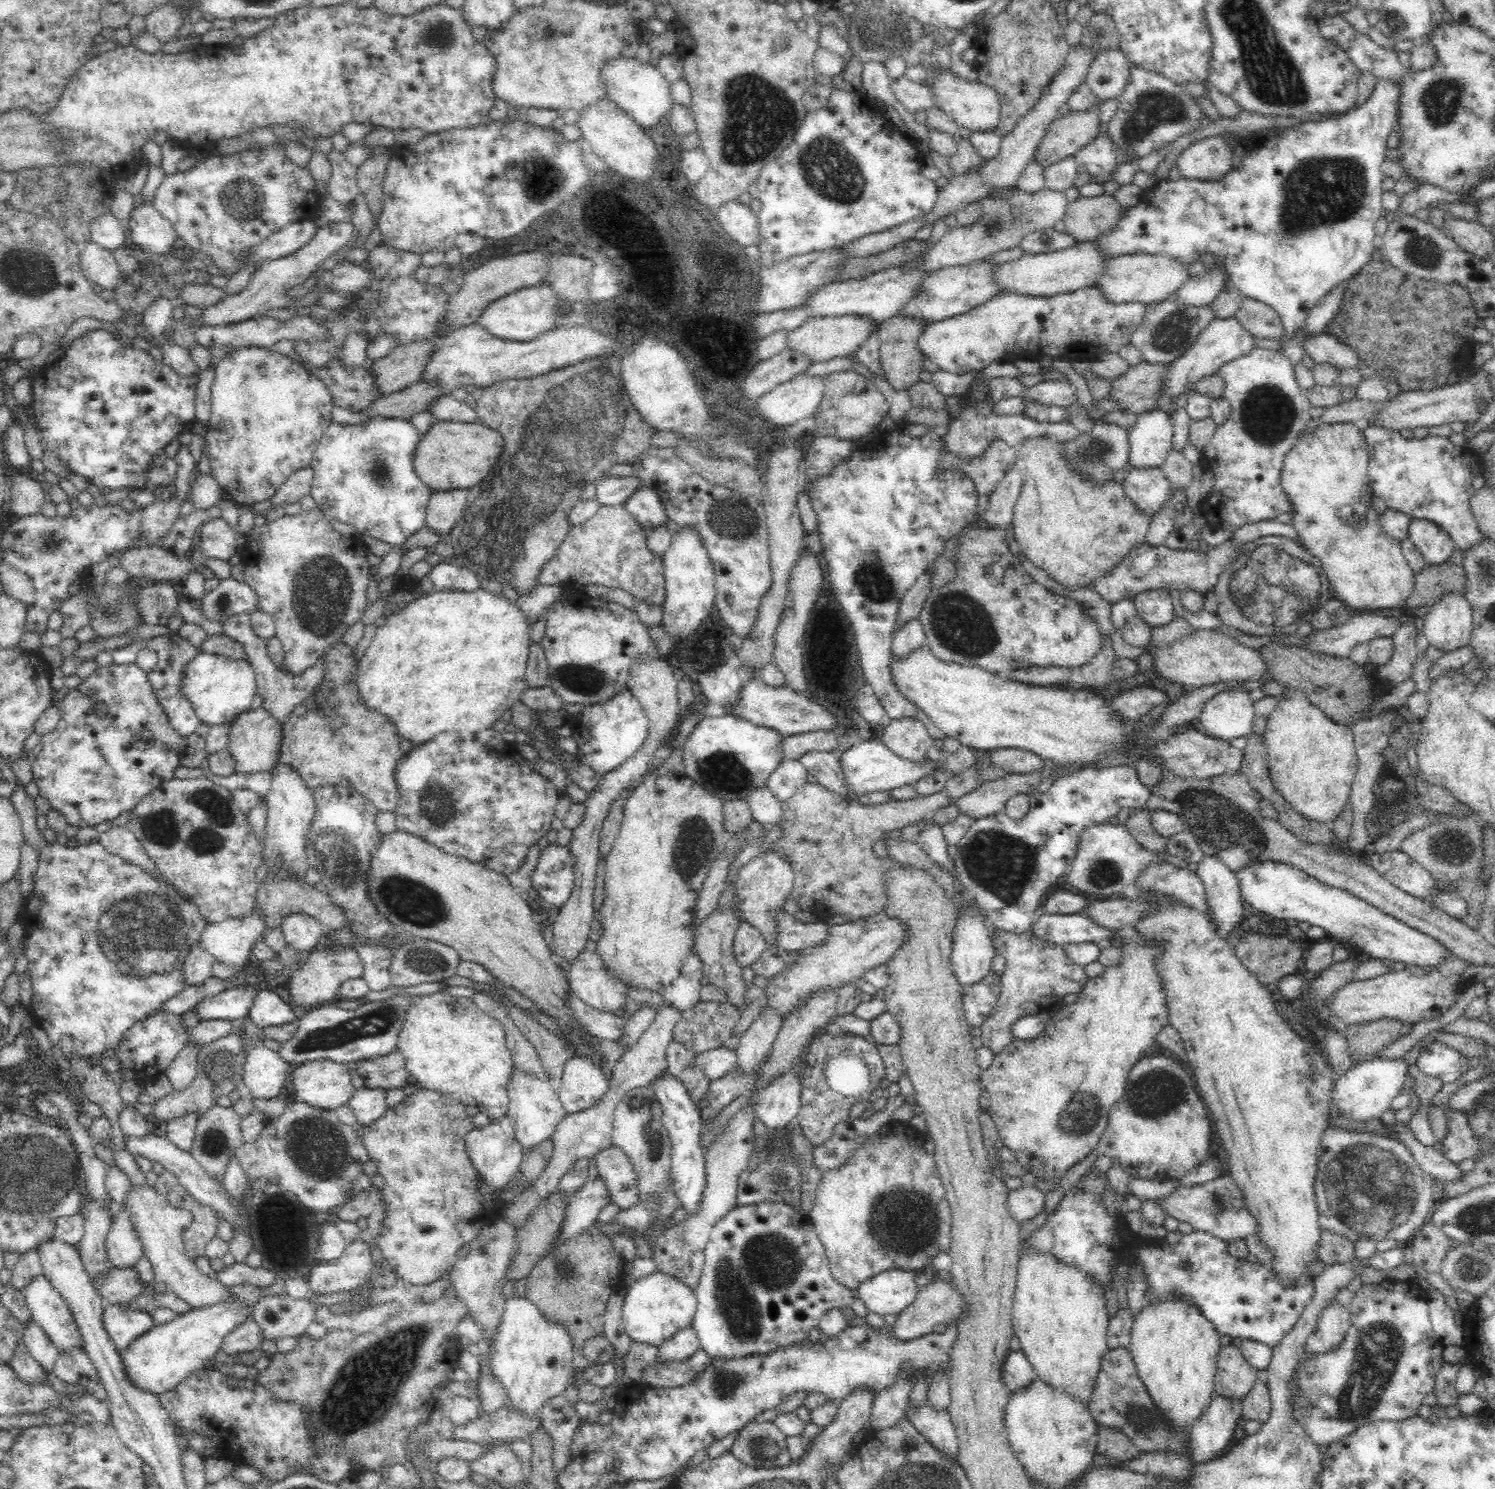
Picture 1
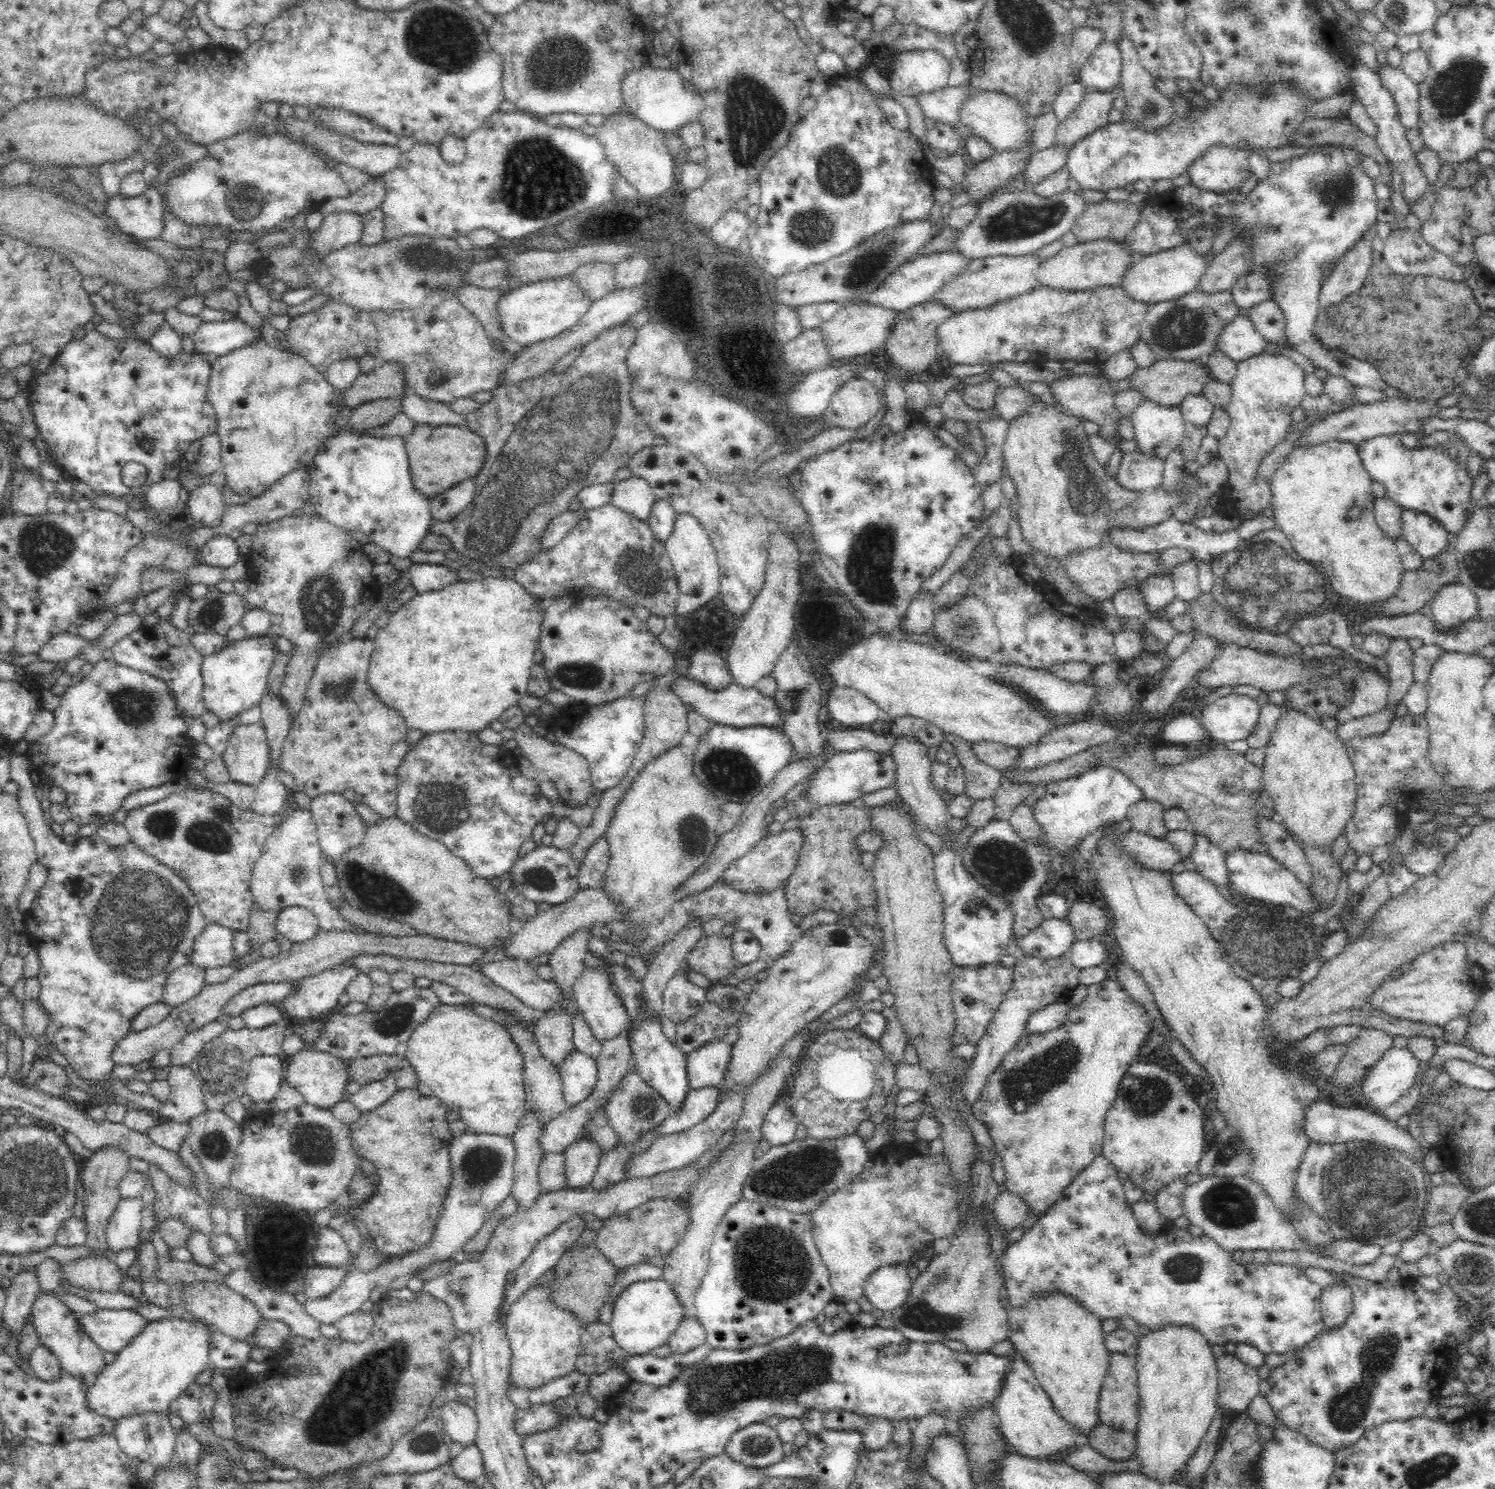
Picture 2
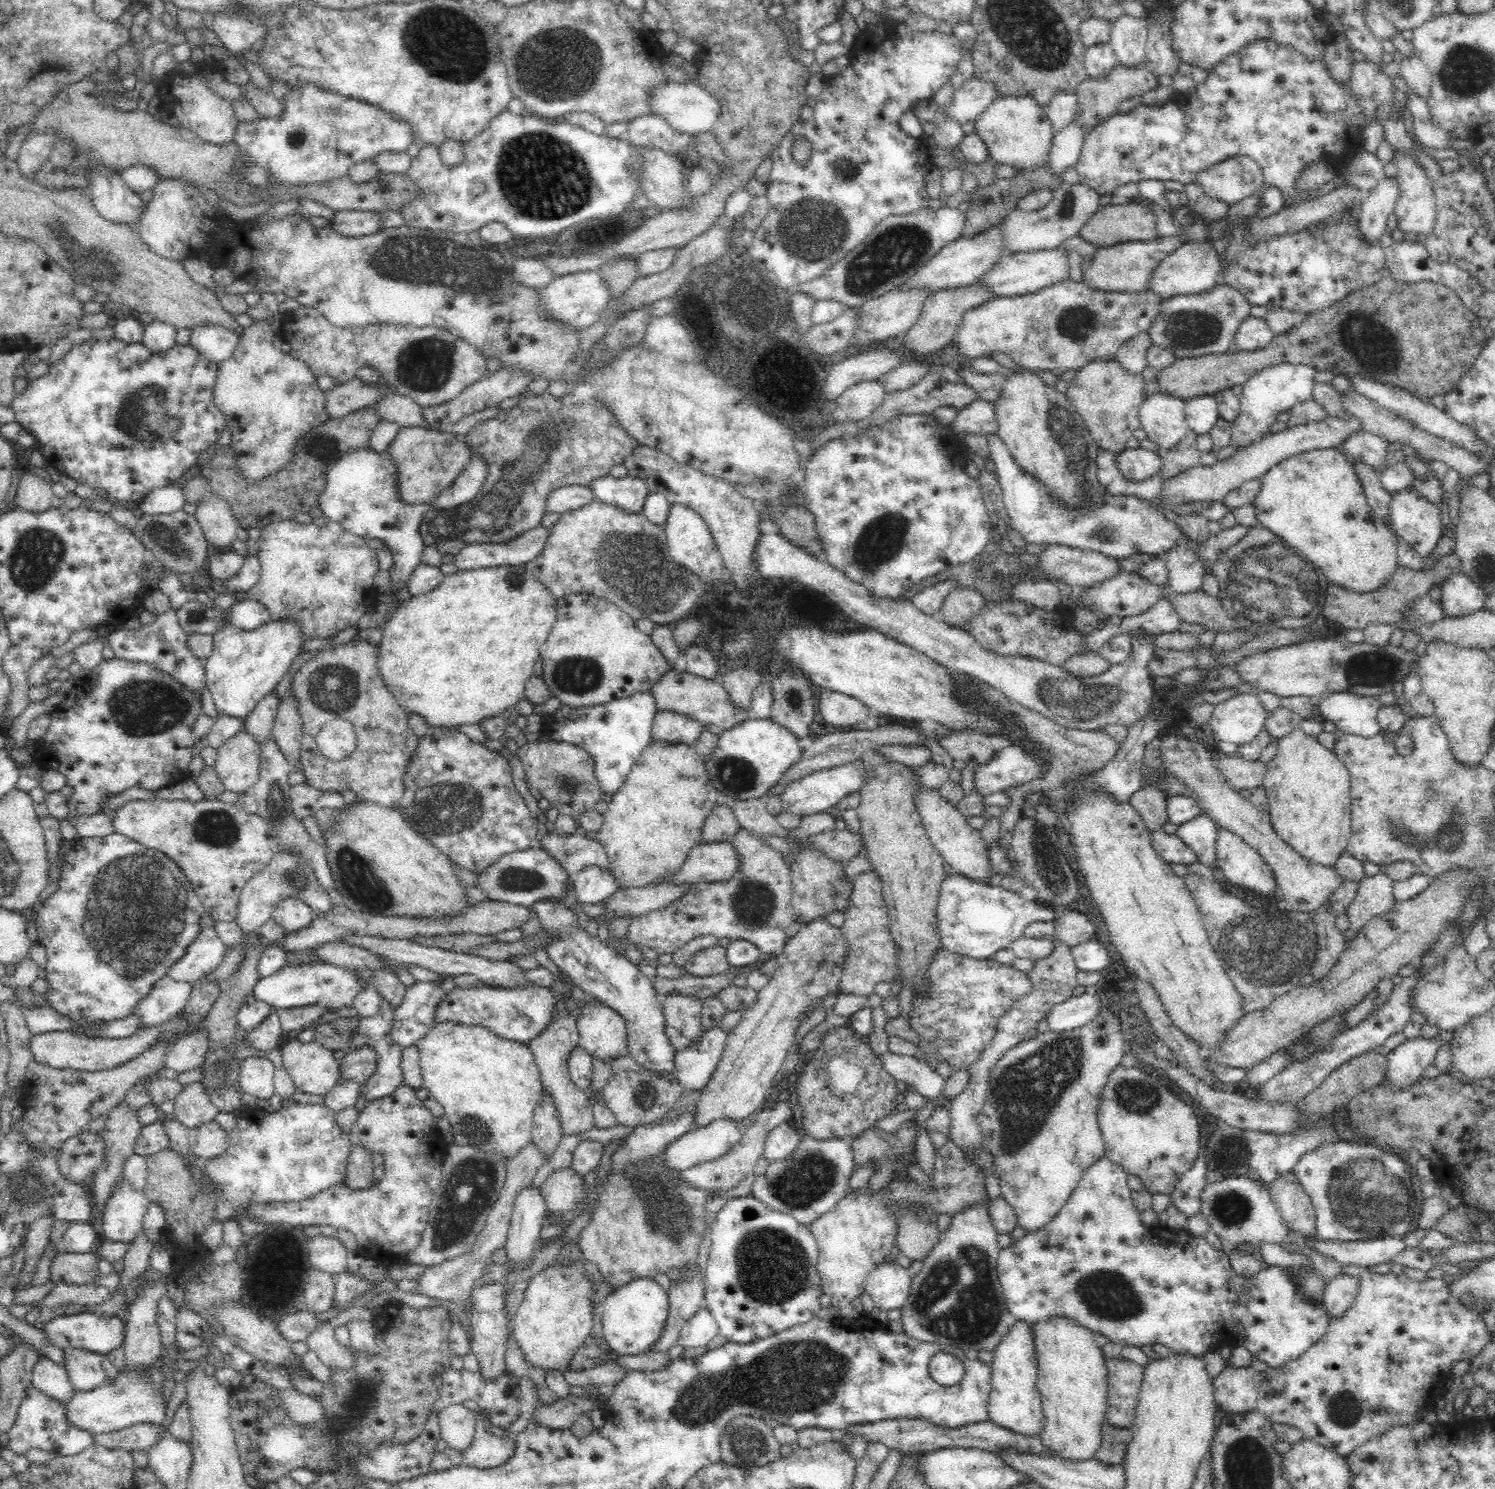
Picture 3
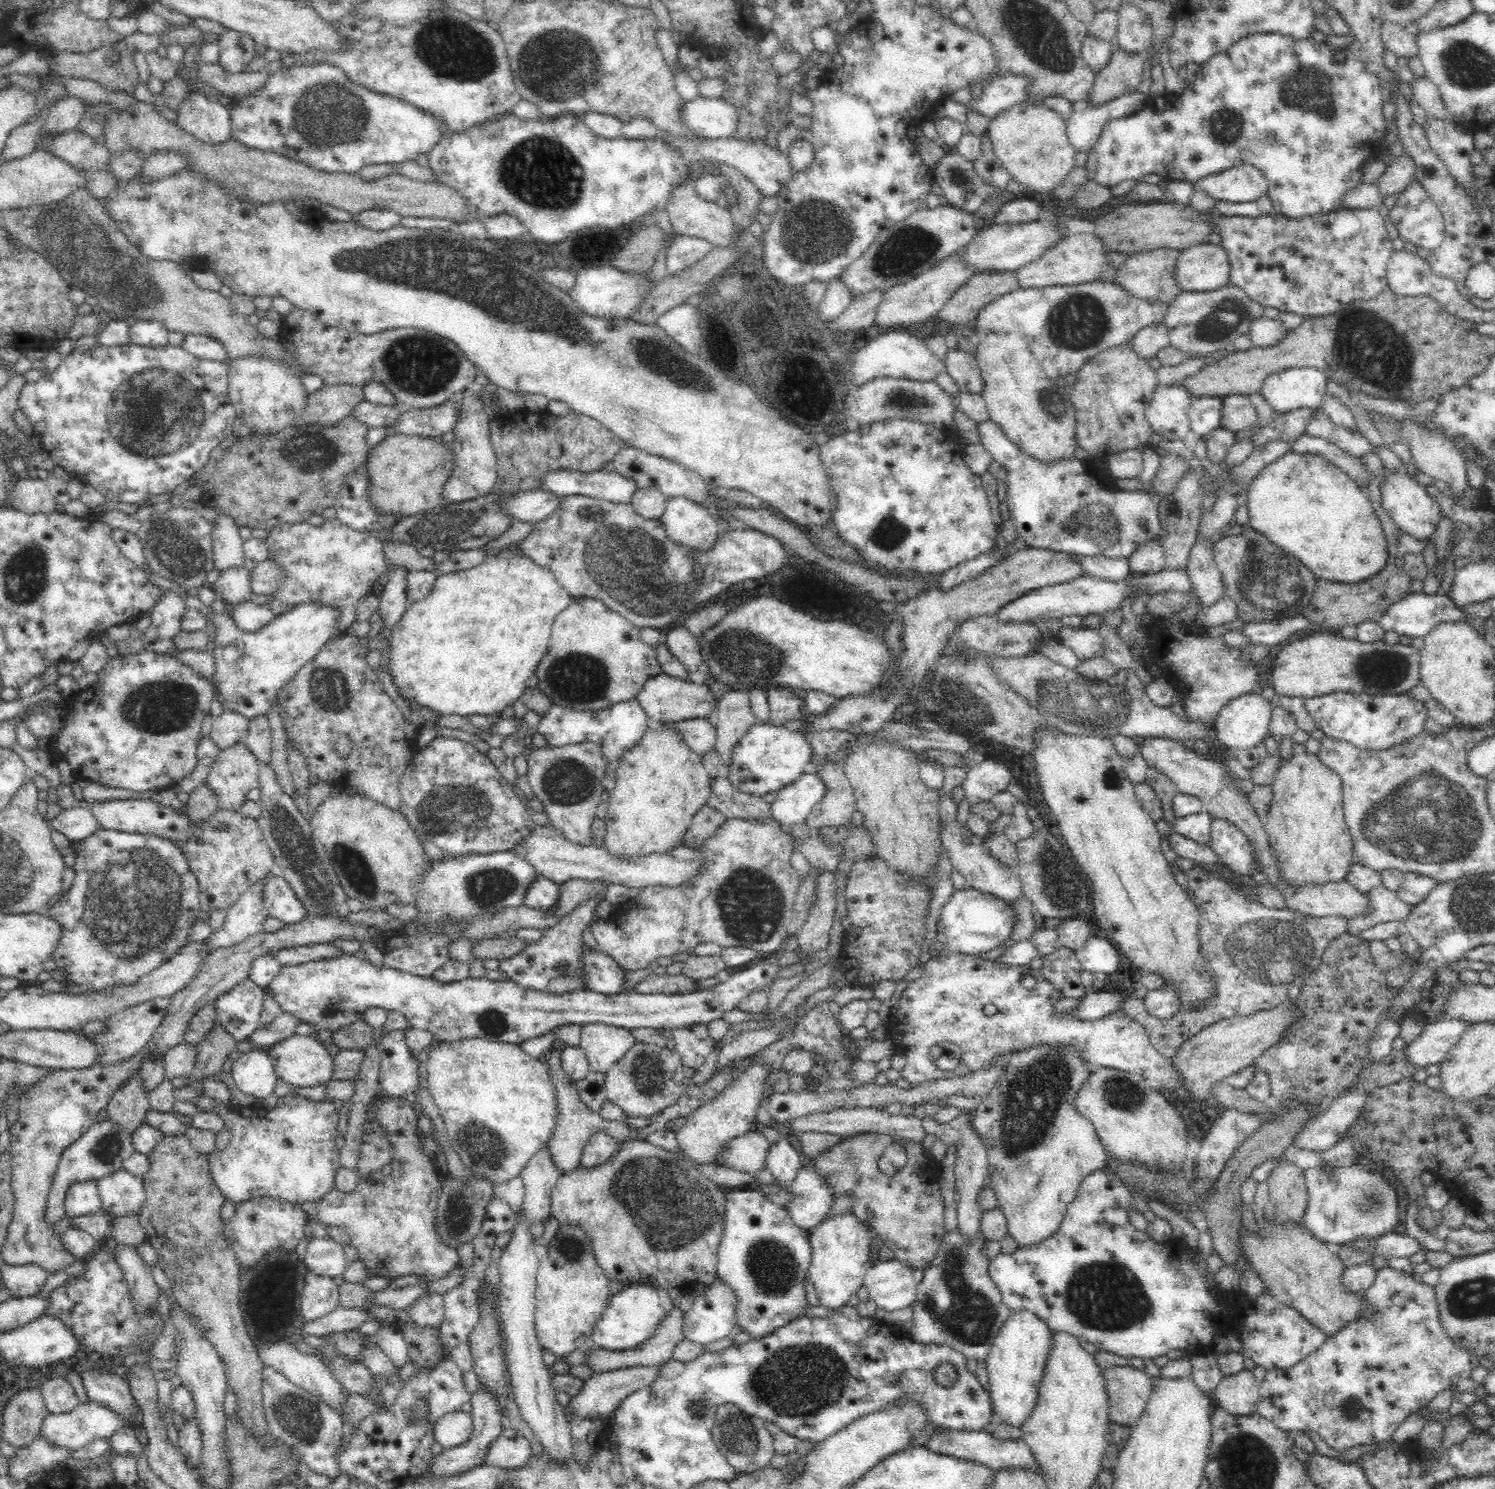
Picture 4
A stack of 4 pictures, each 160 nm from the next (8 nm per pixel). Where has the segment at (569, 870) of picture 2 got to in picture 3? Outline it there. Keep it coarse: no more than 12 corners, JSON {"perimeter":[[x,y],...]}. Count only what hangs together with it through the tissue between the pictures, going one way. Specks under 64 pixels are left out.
{"perimeter":[[536,845],[500,856],[475,886],[488,901],[560,900],[571,878]]}

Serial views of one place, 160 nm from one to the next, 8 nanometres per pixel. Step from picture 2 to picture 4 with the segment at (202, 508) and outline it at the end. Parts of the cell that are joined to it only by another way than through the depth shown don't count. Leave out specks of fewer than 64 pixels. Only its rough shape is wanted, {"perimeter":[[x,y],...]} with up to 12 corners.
{"perimeter":[[217,513],[215,569],[244,568],[239,526]]}

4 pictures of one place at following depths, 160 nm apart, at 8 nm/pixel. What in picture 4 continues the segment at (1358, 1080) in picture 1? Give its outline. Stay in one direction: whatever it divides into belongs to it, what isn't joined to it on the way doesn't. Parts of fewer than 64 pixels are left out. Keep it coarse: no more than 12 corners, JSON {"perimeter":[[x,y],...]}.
{"perimeter":[[1426,1023],[1404,1060],[1420,1069],[1439,1065],[1472,1023]]}

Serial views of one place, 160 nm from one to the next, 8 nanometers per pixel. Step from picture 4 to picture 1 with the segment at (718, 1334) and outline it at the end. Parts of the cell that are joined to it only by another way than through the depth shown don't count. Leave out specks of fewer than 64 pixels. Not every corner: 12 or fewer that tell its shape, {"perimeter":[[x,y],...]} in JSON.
{"perimeter":[[694,1327],[657,1346],[659,1362],[686,1360],[700,1347]]}

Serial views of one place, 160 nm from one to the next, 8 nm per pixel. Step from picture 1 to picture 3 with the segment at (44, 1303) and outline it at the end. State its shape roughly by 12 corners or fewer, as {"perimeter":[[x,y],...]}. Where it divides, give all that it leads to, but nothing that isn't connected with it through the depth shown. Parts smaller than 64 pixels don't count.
{"perimeter":[[64,1349],[65,1369],[77,1391],[113,1381],[107,1354]]}

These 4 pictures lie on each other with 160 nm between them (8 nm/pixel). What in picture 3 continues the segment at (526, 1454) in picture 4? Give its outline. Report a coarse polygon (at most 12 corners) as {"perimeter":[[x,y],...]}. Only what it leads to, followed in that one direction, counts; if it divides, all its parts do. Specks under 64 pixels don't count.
{"perimeter":[[478,1415],[462,1451],[476,1468],[506,1464],[515,1434]]}

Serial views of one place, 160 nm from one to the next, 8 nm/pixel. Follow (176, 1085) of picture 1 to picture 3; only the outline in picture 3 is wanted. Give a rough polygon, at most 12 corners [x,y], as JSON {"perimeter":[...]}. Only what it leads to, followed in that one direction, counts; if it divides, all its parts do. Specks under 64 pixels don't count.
{"perimeter":[[201,1082],[184,1085],[172,1117],[189,1129],[219,1113]]}

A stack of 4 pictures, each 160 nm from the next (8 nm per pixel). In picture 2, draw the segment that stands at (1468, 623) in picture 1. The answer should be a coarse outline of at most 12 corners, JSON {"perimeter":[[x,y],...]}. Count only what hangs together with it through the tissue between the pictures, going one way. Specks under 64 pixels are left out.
{"perimeter":[[1460,582],[1444,586],[1430,616],[1447,632],[1474,619],[1478,597]]}

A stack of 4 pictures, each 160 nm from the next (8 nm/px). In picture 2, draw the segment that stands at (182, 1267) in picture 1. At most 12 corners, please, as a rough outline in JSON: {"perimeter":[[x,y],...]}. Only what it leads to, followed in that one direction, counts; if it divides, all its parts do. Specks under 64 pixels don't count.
{"perimeter":[[185,1283],[189,1316],[248,1344],[262,1315],[220,1283]]}

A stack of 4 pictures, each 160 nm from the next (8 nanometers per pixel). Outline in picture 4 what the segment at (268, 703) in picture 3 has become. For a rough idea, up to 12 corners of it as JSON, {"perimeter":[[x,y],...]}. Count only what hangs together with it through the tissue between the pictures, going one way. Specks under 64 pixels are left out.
{"perimeter":[[267,715],[250,719],[244,743],[268,765],[272,731]]}

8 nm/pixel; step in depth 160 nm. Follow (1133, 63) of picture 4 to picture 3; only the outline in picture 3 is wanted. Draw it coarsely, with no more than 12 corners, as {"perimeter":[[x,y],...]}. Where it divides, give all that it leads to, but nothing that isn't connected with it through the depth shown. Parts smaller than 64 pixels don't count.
{"perimeter":[[1118,64],[1076,90],[1076,123],[1092,129],[1118,104],[1159,86],[1146,66]]}

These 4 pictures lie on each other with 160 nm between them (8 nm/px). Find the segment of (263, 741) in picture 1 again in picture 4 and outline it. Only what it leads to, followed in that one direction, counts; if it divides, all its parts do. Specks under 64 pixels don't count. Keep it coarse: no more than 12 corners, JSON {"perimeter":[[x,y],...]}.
{"perimeter":[[244,741],[220,750],[204,781],[216,808],[238,814],[259,788]]}

